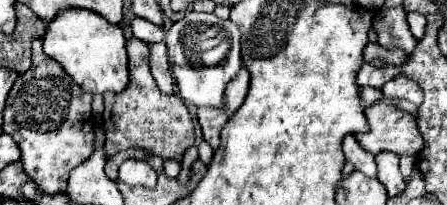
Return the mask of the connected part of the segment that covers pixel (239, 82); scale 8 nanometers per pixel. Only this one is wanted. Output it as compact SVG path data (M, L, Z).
M245 66L239 70L239 74L227 84L227 90L225 90L225 106L227 106L227 114L233 114L243 102L245 102L245 96L247 96L247 88L249 88L249 80L251 76L247 74Z

